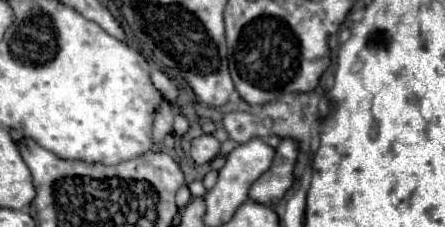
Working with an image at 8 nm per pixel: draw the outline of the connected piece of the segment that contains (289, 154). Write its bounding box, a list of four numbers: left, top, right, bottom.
[250,139,298,203]

